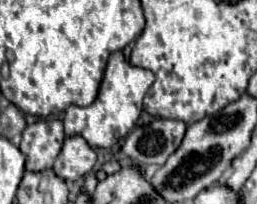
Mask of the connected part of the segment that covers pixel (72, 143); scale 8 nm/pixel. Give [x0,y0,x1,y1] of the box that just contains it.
[53,137,97,181]

